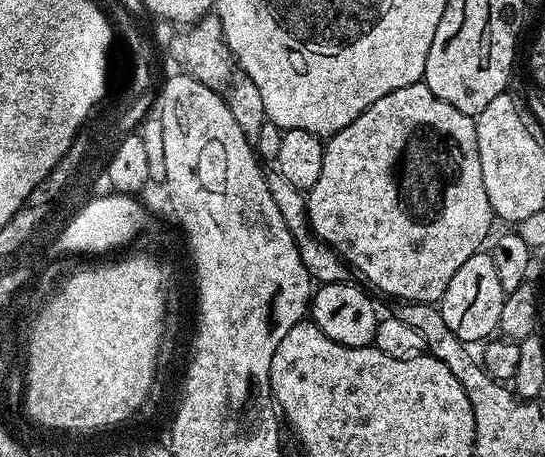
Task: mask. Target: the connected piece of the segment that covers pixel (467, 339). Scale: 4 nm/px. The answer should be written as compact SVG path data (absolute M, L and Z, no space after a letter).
M480 253L469 257L469 261L465 261L457 273L453 273L449 289L445 289L437 306L450 332L455 333L465 344L475 345L490 340L498 332L504 298L505 292L501 289L493 257L489 253Z

